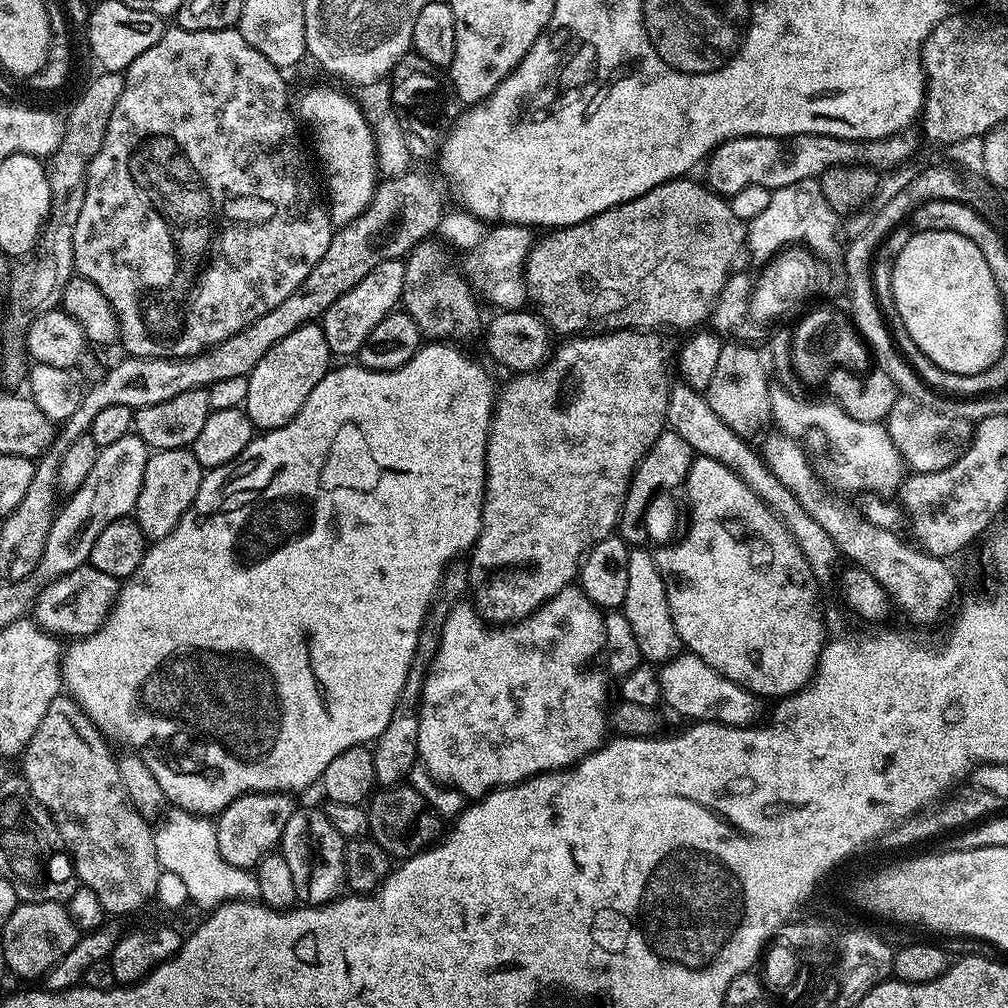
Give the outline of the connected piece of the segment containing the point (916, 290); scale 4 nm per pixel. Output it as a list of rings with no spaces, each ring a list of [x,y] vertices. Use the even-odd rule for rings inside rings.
[[[917,231],[910,236],[894,262],[892,284],[897,313],[901,316],[907,333],[914,338],[914,343],[930,361],[954,374],[974,375],[979,371],[986,371],[998,360],[1006,339],[1006,313],[982,250],[970,238],[950,232]]]

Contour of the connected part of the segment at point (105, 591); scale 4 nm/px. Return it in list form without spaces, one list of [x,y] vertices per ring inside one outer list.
[[[85,563],[80,568],[50,582],[36,596],[34,620],[49,634],[63,638],[79,638],[96,632],[115,603],[118,591],[117,577],[102,574],[102,570]]]

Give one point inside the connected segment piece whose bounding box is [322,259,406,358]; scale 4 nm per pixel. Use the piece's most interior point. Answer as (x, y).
(347, 322)

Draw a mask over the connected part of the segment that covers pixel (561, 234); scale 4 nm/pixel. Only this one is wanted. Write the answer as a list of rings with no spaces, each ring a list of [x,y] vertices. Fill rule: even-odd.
[[[692,178],[667,180],[630,202],[580,224],[549,231],[541,240],[539,237],[524,261],[524,291],[545,325],[553,333],[568,332],[564,334],[664,328],[690,330],[711,317],[712,306],[733,271],[732,263],[745,247],[746,224],[740,221],[739,214],[725,197],[700,184],[695,184]]]

